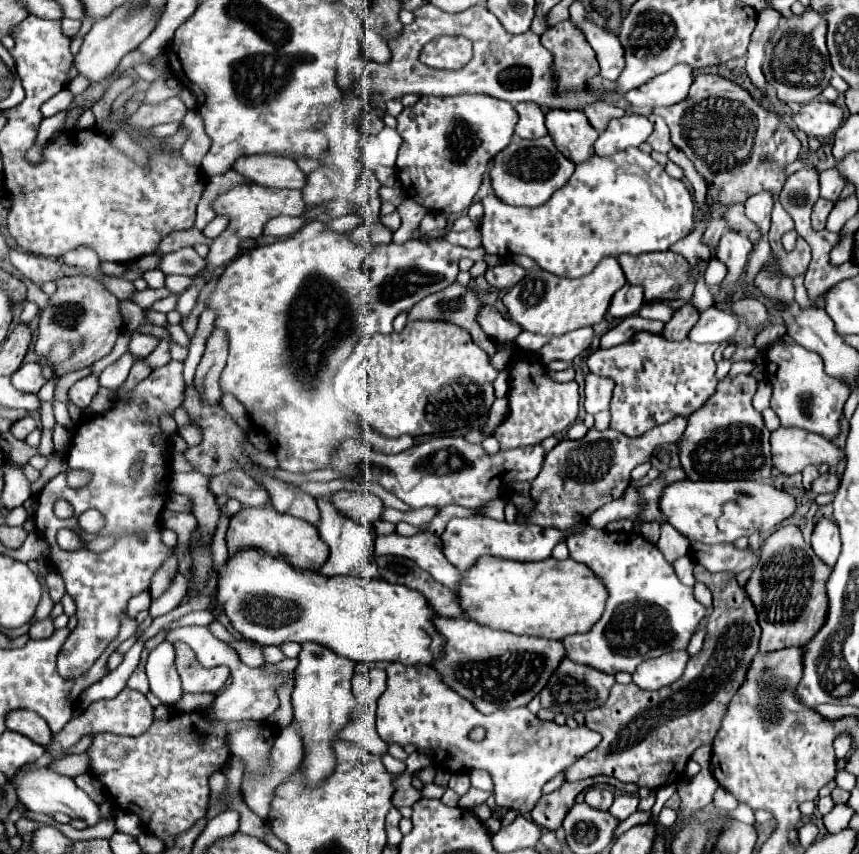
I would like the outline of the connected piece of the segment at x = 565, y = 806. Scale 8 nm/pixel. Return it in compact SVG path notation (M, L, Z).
M590 778L590 780L582 780L582 782L572 782L572 784L566 782L566 784L562 784L556 792L550 792L550 794L546 794L546 796L542 796L538 800L536 808L530 812L532 820L538 826L542 826L542 828L550 828L550 830L560 828L564 816L574 806L576 796L584 788L588 788L588 786L592 786L596 782L600 782L600 780L598 778Z

